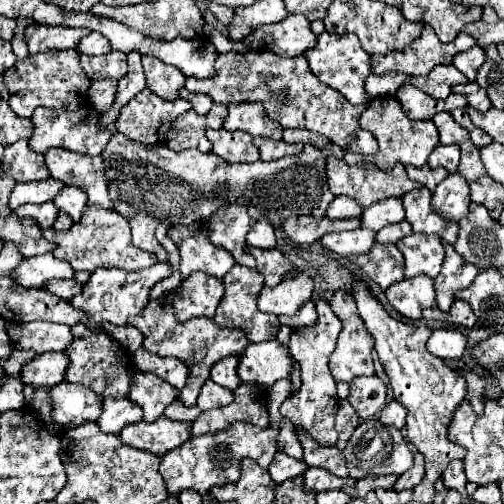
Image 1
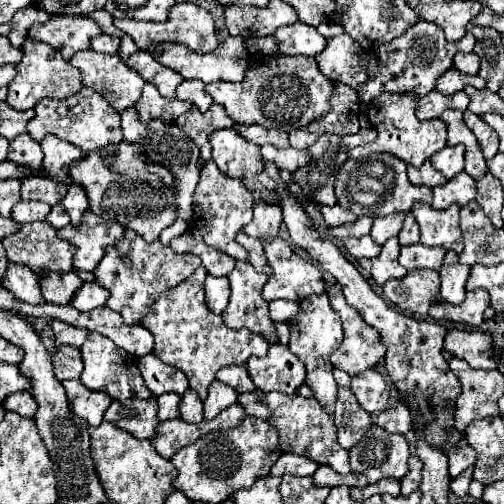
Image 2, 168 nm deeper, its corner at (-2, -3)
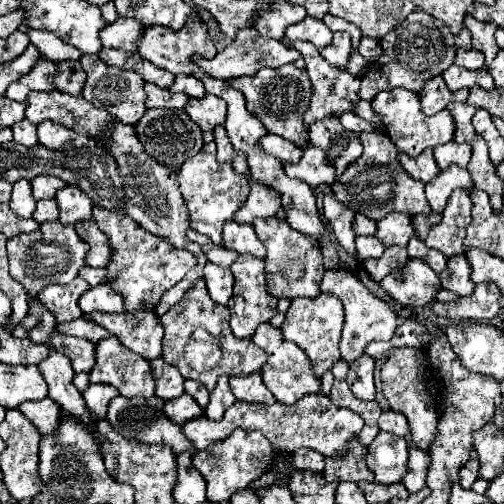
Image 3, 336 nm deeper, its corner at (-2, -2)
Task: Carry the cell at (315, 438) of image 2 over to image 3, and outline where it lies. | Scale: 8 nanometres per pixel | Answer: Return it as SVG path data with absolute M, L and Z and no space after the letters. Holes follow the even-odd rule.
M310 394L310 396L304 396L302 400L298 400L292 406L278 404L278 402L272 404L272 406L236 402L228 408L228 412L222 420L214 422L214 420L208 420L208 418L202 416L200 420L186 422L182 426L182 432L188 436L188 440L192 440L196 444L198 450L202 450L212 442L224 440L236 428L260 430L270 440L274 450L294 452L300 446L306 446L306 448L312 448L312 450L316 450L324 456L336 456L338 452L342 452L342 444L346 444L346 440L350 440L350 436L354 436L362 430L362 418L358 414L350 412L350 410L334 408L334 404L330 404L328 396Z

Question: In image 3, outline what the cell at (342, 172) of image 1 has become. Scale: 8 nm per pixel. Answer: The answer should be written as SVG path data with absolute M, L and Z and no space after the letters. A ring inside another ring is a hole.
M362 132L360 140L364 144L362 156L340 176L340 182L334 184L332 192L342 204L350 204L350 208L356 208L356 212L362 212L364 216L372 220L380 220L390 212L406 212L410 216L414 214L430 214L428 200L424 196L424 184L420 180L414 180L408 176L408 172L398 164L396 158L396 146L384 132ZM380 184L388 184L388 194L382 190ZM368 186L372 188L372 194L368 194Z

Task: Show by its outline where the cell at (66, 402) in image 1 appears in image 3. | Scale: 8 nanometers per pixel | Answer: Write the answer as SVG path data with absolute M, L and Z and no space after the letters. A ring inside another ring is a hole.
M76 374L74 378L74 384L76 388L82 392L84 400L86 400L86 406L90 408L90 412L94 412L100 420L106 416L106 408L108 408L108 402L112 398L116 398L120 392L110 386L110 384L92 384L88 380L88 374Z

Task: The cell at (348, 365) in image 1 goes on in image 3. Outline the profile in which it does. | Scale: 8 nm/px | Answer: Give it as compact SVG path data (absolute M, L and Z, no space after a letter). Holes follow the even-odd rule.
M334 268L334 270L326 270L324 278L320 282L322 292L330 292L334 296L338 296L344 304L344 312L346 312L346 322L344 322L344 330L342 330L342 340L340 340L340 352L342 352L342 360L346 362L354 362L356 358L362 356L364 346L368 342L374 340L390 340L396 332L398 326L398 316L394 312L392 306L388 306L384 300L380 300L378 296L374 296L352 272L342 270L342 268Z

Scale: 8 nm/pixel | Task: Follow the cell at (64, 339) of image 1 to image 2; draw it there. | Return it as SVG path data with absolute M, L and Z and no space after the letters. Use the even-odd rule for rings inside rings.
M58 319L50 321L50 329L52 329L52 337L56 341L56 345L72 345L72 347L80 347L86 337L88 337L88 331L86 329L78 329L78 327L72 327L72 325L66 325Z

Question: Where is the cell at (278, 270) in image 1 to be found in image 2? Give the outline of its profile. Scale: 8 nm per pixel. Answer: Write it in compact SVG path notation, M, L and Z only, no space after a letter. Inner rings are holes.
M238 233L238 243L248 251L248 261L254 265L256 271L266 273L266 275L272 273L272 269L270 269L268 263L266 263L266 255L264 255L264 245L262 245L262 241L258 241L258 239L254 239L254 237L248 237L246 233Z

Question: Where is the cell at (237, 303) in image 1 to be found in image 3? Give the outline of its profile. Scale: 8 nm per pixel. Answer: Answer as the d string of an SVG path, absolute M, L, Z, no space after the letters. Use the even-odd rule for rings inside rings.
M240 254L234 260L234 264L230 266L230 270L232 270L234 280L236 280L234 282L234 296L228 304L228 308L232 312L230 328L232 328L234 336L238 336L238 338L252 338L258 324L270 322L270 318L278 314L278 310L276 310L278 298L274 298L266 292L266 270L264 270L262 258L256 258L256 256L250 256L250 254Z

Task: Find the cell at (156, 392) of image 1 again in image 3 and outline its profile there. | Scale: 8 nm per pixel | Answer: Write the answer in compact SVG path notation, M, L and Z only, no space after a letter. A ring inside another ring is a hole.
M182 394L182 396L174 398L174 400L166 400L164 408L166 408L166 416L174 424L186 424L188 420L194 420L194 418L204 416L204 410L188 394Z

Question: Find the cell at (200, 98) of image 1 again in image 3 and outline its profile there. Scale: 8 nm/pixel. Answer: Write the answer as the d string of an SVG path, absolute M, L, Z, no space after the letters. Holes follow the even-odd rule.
M178 74L176 80L174 80L174 84L168 90L170 92L184 92L184 94L188 94L192 98L202 98L206 94L204 84L198 78L186 76L186 74Z

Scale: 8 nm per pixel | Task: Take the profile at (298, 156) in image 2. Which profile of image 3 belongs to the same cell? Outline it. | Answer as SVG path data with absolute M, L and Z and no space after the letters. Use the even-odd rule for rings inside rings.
M316 146L304 148L304 158L298 164L284 164L284 170L290 178L304 180L312 188L320 188L322 184L332 186L336 182L336 168Z

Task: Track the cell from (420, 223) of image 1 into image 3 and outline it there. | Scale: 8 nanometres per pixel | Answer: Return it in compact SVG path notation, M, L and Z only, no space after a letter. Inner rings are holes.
M462 188L454 190L446 208L444 208L444 218L440 224L430 228L430 234L426 236L426 246L444 252L448 258L462 254L464 252L464 236L466 236L466 226L470 224L470 194Z

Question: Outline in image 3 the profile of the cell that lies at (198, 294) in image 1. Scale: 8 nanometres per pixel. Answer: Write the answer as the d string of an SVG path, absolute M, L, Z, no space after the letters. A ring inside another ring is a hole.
M208 262L204 266L204 280L206 280L206 288L210 292L210 298L216 304L226 306L228 300L233 296L234 276L230 272L230 268L220 268L220 266Z

